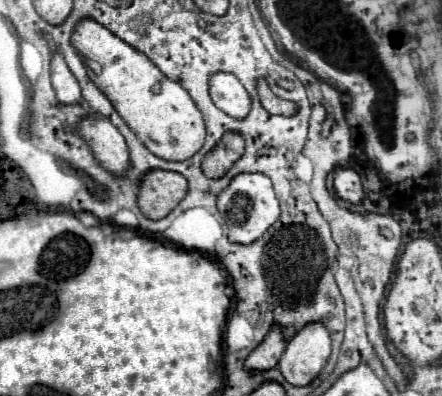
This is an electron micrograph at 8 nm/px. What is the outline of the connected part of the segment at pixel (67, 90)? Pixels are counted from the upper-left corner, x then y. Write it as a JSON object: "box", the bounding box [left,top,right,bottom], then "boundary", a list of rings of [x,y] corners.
{"box":[44,36,82,106],"boundary":[[[44,36],[50,50],[52,50],[52,62],[50,62],[50,74],[52,74],[52,88],[56,94],[56,100],[62,106],[68,104],[82,104],[82,94],[80,94],[80,84],[76,80],[76,76],[68,70],[62,54],[54,48],[54,42],[50,40],[50,36]]]}

